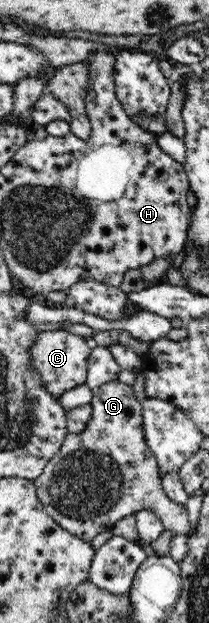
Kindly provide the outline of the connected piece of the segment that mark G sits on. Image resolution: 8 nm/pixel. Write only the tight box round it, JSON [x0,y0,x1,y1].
[34,381,189,542]

